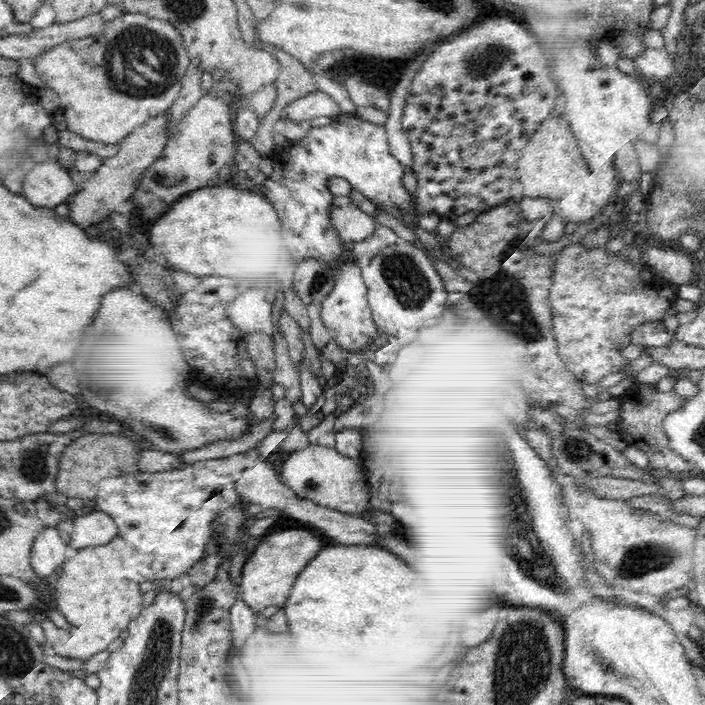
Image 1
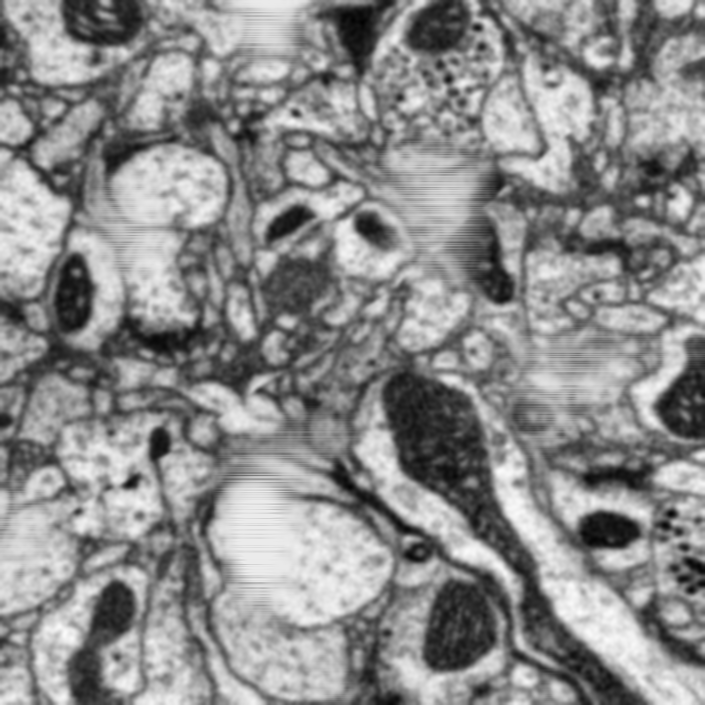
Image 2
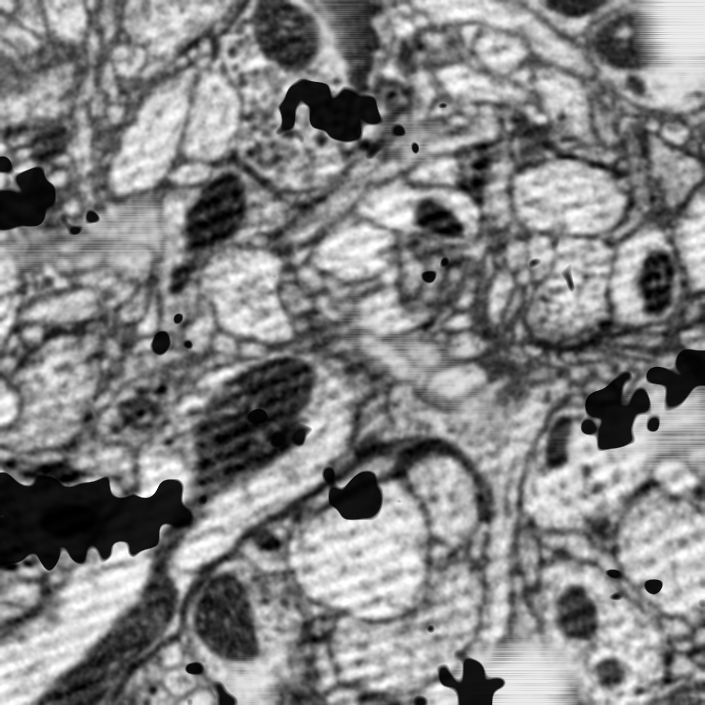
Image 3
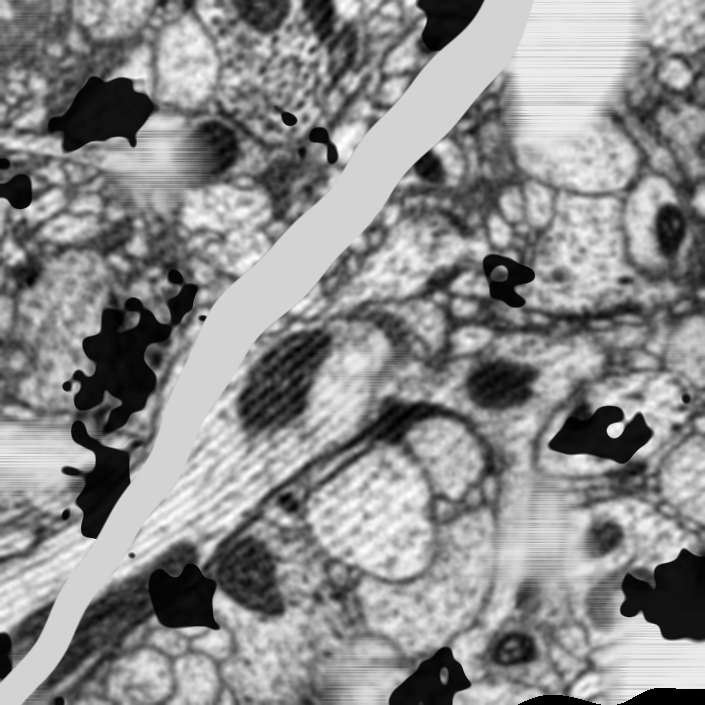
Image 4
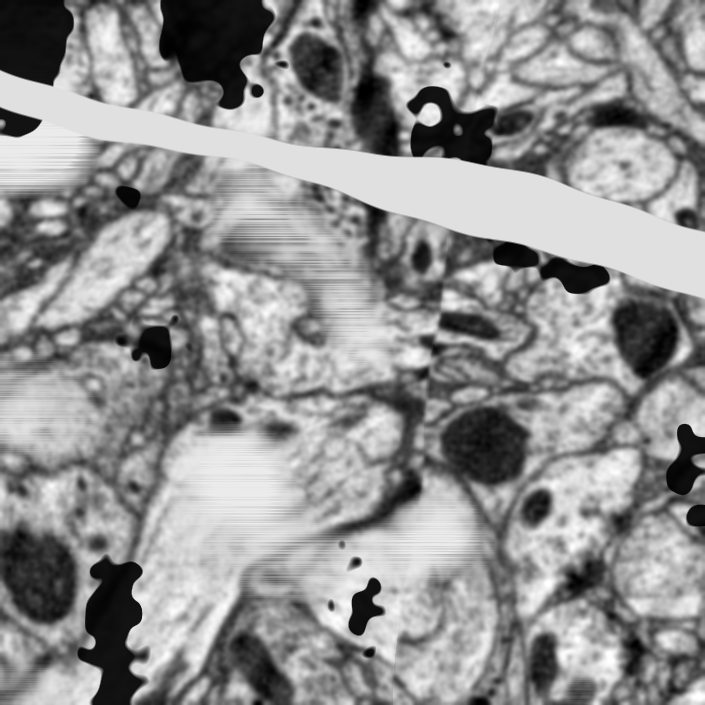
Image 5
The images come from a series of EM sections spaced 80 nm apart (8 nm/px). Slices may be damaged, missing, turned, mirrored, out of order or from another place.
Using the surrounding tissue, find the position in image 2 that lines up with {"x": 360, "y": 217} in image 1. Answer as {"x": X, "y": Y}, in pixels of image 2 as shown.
{"x": 329, "y": 170}

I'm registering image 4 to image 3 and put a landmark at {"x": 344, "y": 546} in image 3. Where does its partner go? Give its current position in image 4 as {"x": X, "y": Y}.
{"x": 354, "y": 507}

